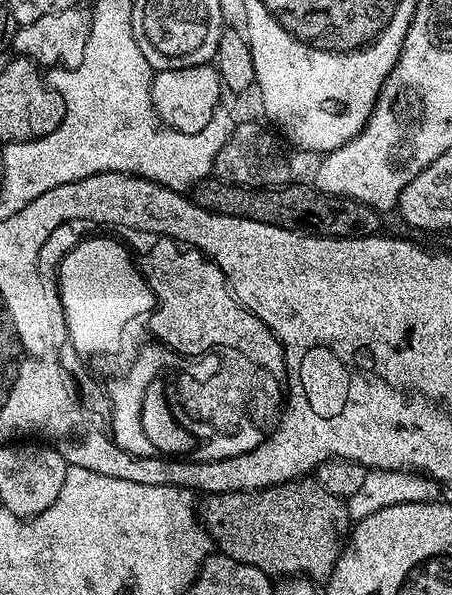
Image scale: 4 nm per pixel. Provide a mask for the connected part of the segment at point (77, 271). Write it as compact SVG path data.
M110 237L79 240L63 258L56 285L65 313L67 338L84 359L101 357L105 349L112 349L125 321L150 305L150 295L138 279L134 262L127 249Z

